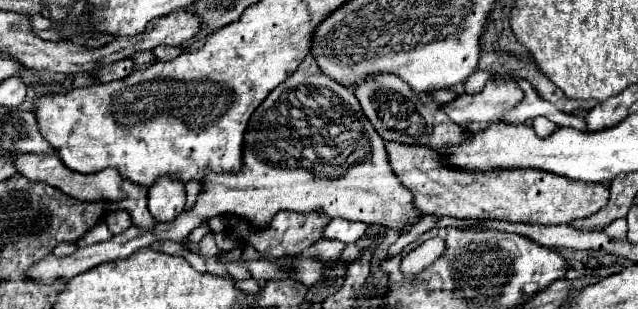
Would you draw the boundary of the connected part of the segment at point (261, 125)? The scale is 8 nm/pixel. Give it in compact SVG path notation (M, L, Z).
M309 54L299 64L299 68L285 82L281 82L265 98L265 102L251 114L251 120L249 120L245 136L243 136L241 170L239 172L223 172L223 174L209 172L203 178L203 188L201 188L197 202L193 204L191 210L185 210L173 222L161 222L149 230L131 226L123 234L117 234L107 242L77 248L77 252L71 256L57 258L53 254L49 254L47 258L35 262L35 266L31 266L27 270L27 278L35 280L35 282L55 282L57 278L71 280L73 276L87 272L97 264L127 258L131 252L135 252L143 246L151 246L155 240L181 242L183 238L187 238L187 234L191 234L193 228L197 228L201 222L205 222L217 214L239 214L239 216L247 218L253 226L265 228L265 226L269 226L273 216L281 210L321 212L329 218L345 218L345 220L353 220L353 222L365 222L367 226L377 224L377 226L385 226L391 230L401 230L409 224L415 224L423 216L415 208L411 192L399 182L399 178L391 170L389 158L385 152L385 140L379 138L379 134L375 134L375 128L371 126L371 122L367 122L367 116L363 114L353 90L341 86L339 82L329 78L325 72L321 72L319 66L315 64L313 54Z

